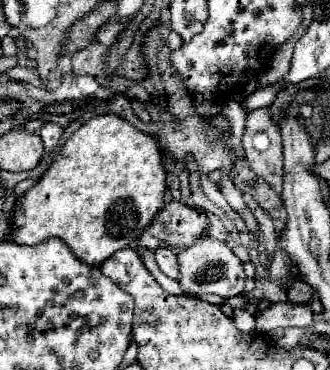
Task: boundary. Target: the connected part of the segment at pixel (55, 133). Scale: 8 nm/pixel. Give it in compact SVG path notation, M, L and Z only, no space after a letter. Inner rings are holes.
M45 122L45 124L43 124L43 128L39 130L39 136L41 136L41 140L43 140L45 152L53 152L53 150L55 150L61 134L63 134L63 128L61 128L59 124L55 124L55 122Z

